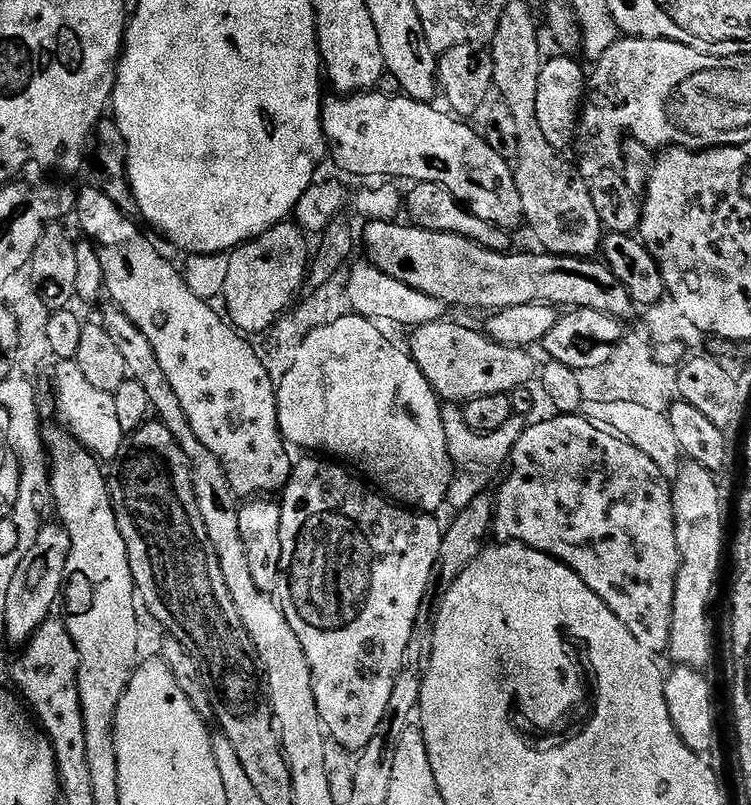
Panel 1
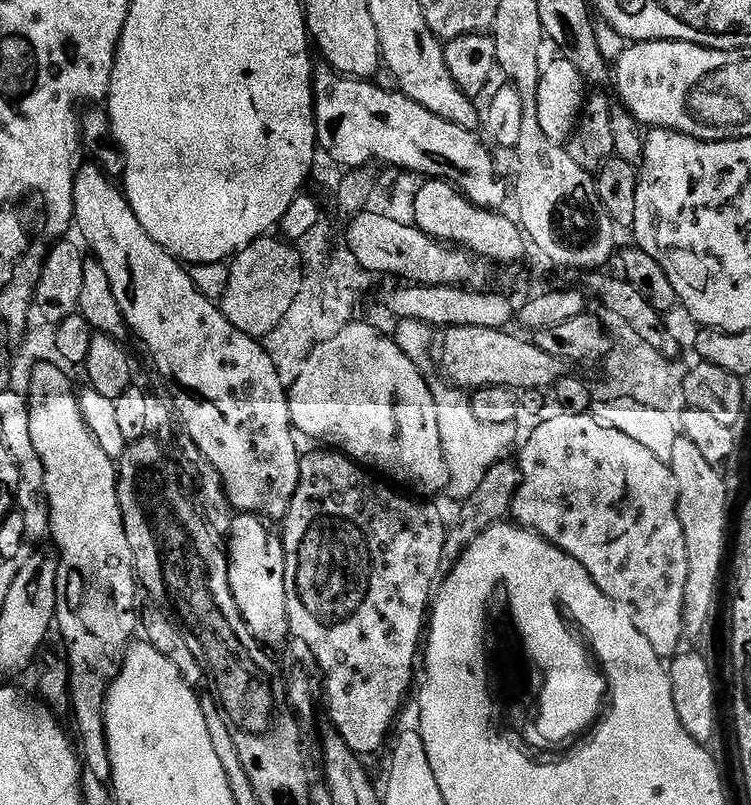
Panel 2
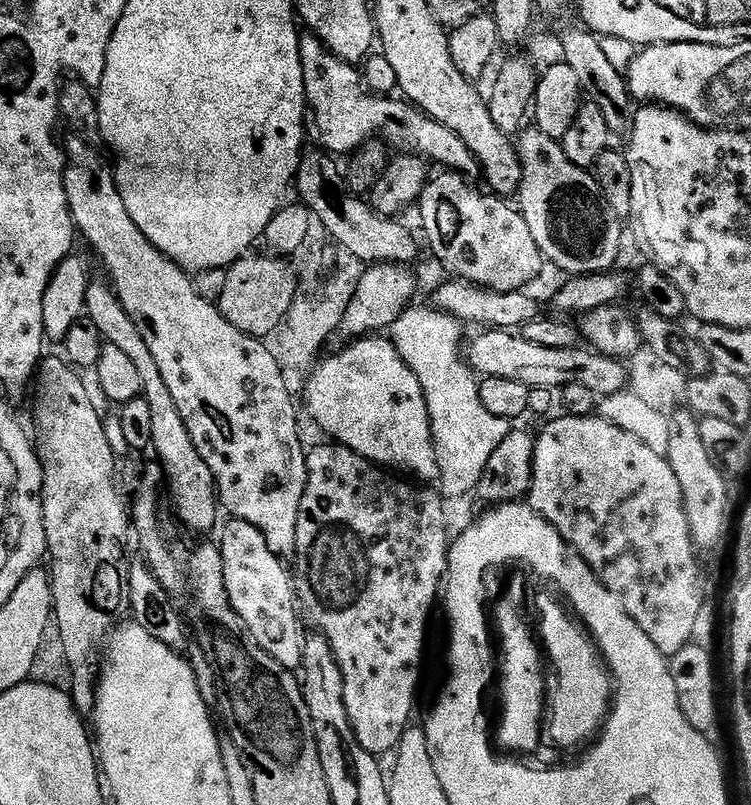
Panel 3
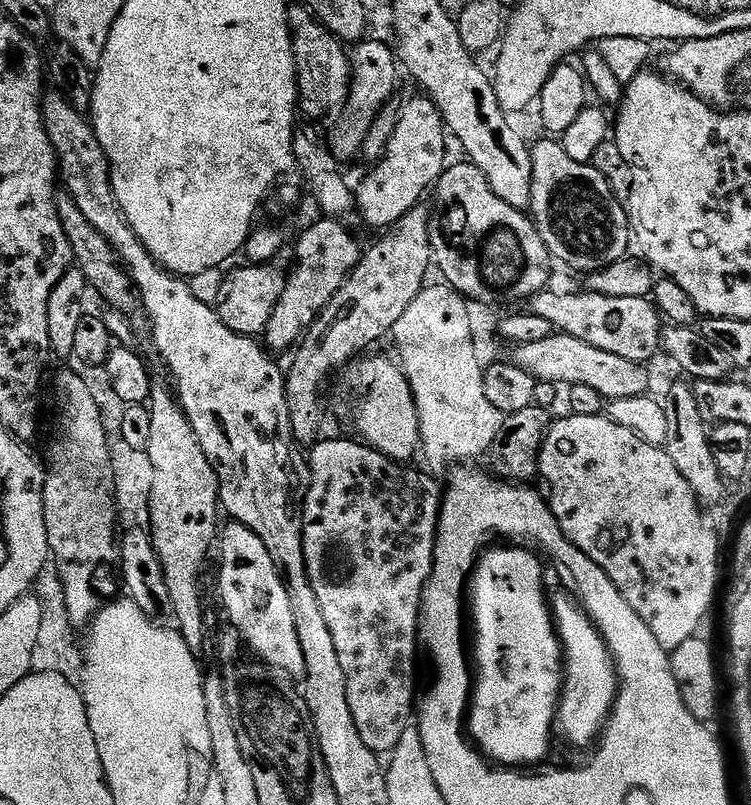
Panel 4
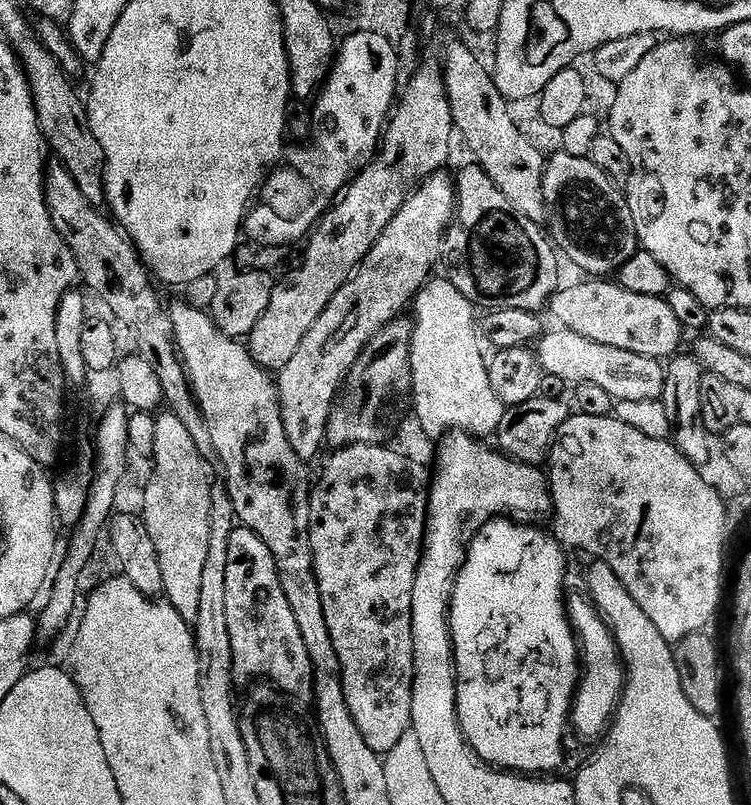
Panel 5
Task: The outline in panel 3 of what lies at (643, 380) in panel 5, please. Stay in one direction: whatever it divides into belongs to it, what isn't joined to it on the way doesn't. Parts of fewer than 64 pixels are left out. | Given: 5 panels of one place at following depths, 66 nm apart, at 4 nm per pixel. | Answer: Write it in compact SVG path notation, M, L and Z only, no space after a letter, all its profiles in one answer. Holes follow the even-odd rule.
M508 330L481 332L484 333L466 348L466 359L472 371L481 377L514 378L514 382L522 382L530 390L534 388L556 390L565 384L581 384L597 398L625 391L629 383L629 369L624 369L620 365L623 363L617 357L606 356L603 352L589 350L584 346L575 348L538 346L538 342L530 342L524 339L523 335L513 334Z

